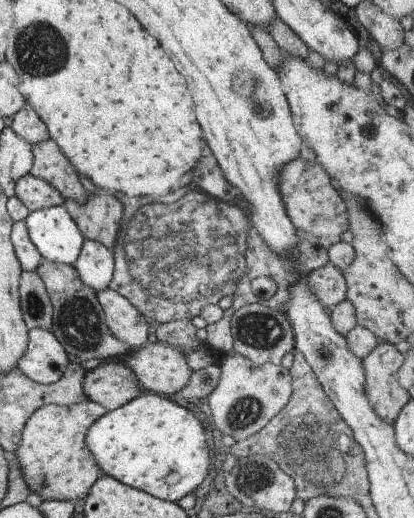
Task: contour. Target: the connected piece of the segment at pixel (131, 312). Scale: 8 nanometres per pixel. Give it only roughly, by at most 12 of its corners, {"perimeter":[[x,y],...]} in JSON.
{"perimeter":[[110,287],[96,296],[107,326],[133,352],[148,342],[145,317]]}

